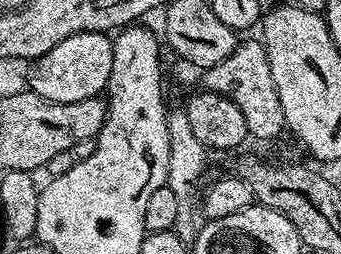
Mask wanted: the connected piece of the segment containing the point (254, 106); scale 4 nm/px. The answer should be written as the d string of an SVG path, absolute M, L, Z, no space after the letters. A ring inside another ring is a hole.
M243 40L232 51L232 55L228 55L228 59L205 70L201 77L201 84L205 88L232 99L232 103L240 107L241 113L244 114L244 123L248 123L248 131L253 140L274 141L284 133L284 110L280 107L280 95L276 95L276 83L272 83L272 67L268 67L266 46L261 40Z

